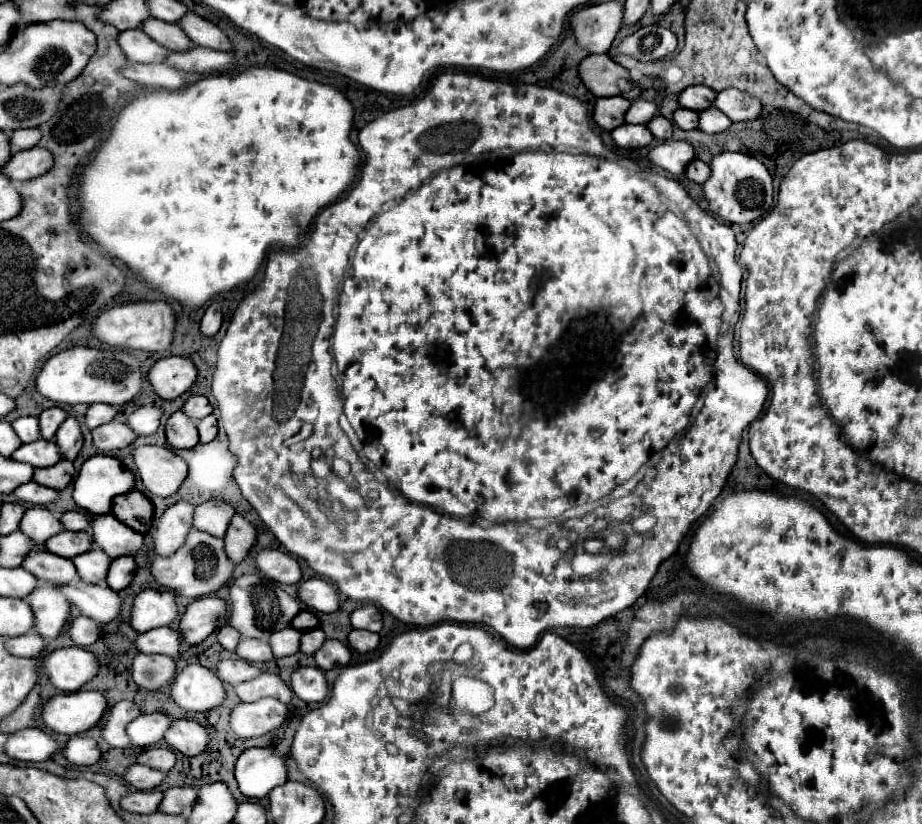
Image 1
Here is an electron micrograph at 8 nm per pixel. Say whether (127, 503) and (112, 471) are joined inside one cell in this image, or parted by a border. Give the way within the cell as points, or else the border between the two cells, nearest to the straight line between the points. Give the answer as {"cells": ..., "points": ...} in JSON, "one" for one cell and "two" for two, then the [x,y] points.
{"cells":"two","points":[[112,513],[113,498],[116,498],[121,494],[128,494],[131,490],[135,489]]}

